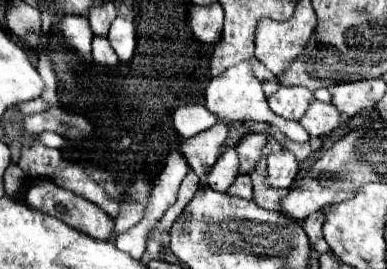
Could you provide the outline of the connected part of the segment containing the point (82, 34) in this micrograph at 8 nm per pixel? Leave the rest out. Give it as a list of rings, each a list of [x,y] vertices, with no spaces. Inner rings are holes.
[[[65,17],[59,23],[59,29],[63,33],[67,47],[73,49],[81,61],[89,61],[91,59],[91,39],[93,39],[89,19],[87,17]]]

